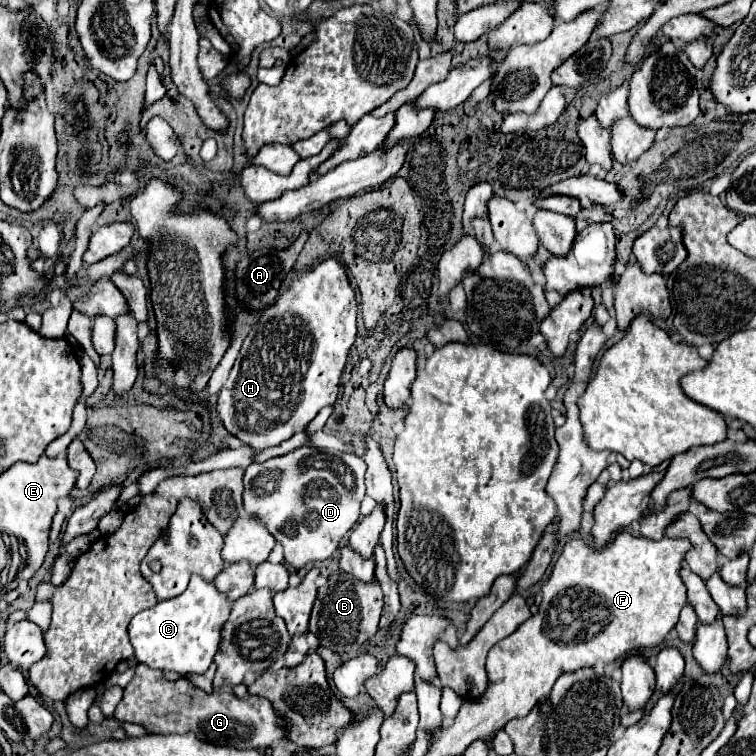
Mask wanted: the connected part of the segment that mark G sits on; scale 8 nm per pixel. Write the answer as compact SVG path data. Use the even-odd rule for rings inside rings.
M139 665L135 679L125 687L123 699L115 709L119 721L145 725L149 733L187 733L193 731L197 739L227 745L235 749L267 749L275 741L285 739L287 727L277 715L275 707L257 695L239 699L233 693L205 693L187 679L169 681L159 669Z

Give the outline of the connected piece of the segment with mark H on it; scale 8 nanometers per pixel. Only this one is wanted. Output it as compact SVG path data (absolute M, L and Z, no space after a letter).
M325 259L317 267L297 275L289 289L281 293L277 303L261 311L259 323L245 337L233 371L219 391L217 411L229 433L241 439L245 445L267 449L303 431L323 407L333 405L347 353L357 337L355 317L355 293L345 275L345 267L337 259Z

